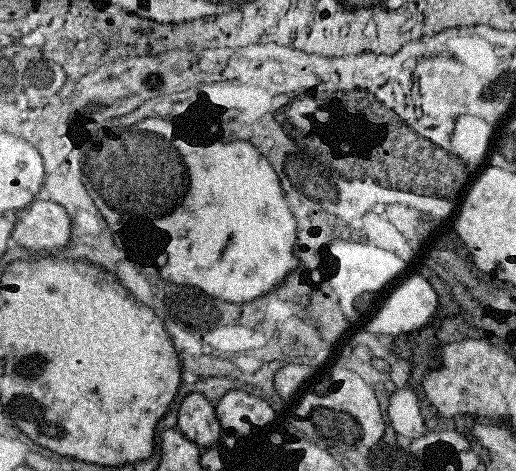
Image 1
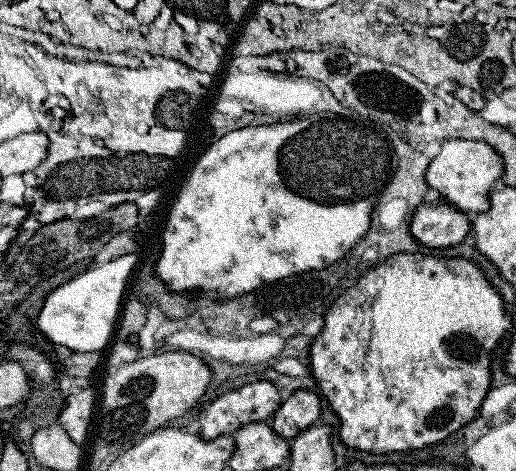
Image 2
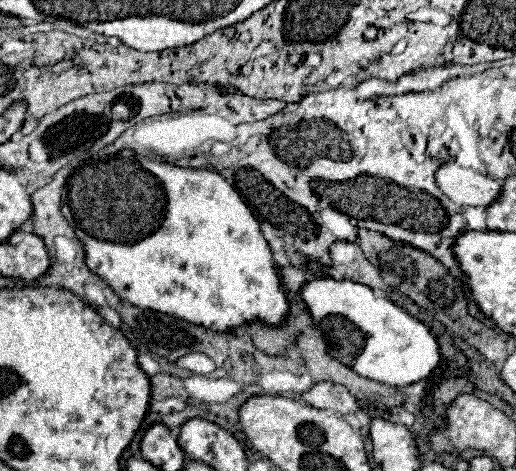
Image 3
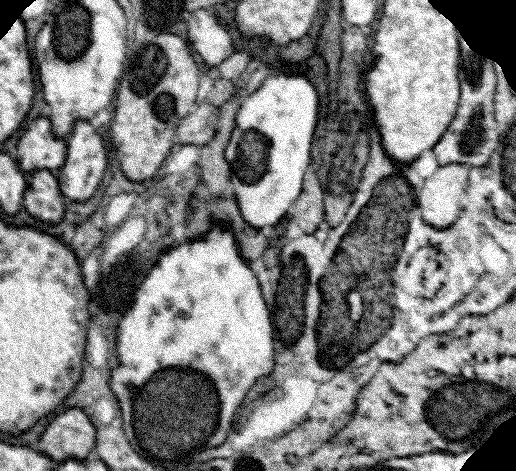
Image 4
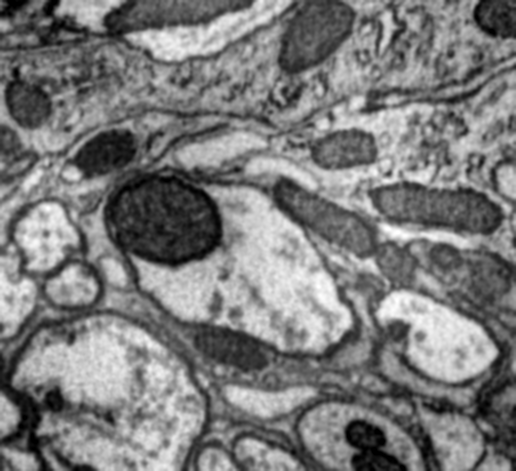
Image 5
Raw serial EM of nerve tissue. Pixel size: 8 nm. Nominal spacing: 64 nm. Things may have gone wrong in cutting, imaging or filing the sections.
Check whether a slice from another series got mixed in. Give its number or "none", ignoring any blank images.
none

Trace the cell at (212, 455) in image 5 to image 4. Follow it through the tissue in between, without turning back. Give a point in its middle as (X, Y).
(42, 201)

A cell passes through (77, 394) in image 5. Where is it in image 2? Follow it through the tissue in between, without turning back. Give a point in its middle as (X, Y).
(405, 357)

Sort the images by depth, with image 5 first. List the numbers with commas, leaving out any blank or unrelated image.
5, 2, 3, 4, 1

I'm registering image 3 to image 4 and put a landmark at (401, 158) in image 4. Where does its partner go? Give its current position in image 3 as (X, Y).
(449, 232)

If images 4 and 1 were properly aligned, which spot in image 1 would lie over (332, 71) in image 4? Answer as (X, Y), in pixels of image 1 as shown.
(466, 296)

